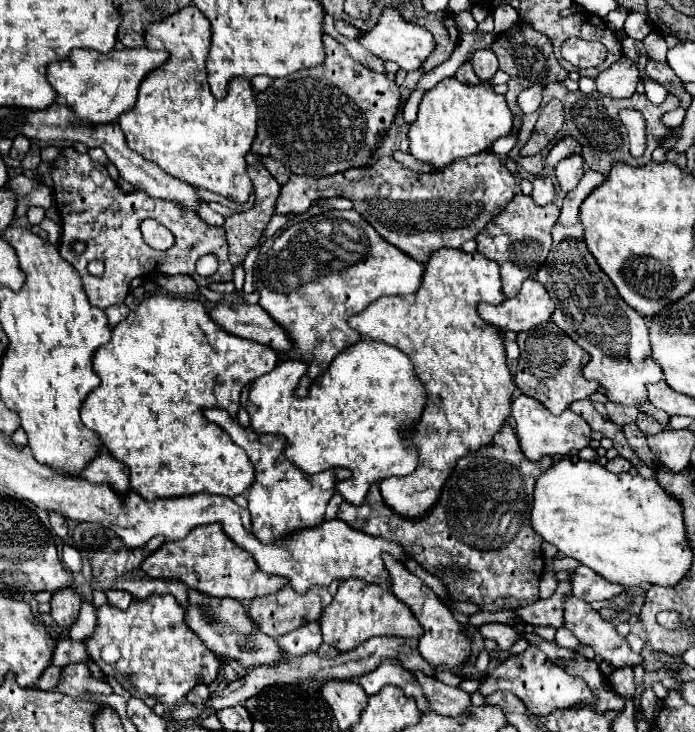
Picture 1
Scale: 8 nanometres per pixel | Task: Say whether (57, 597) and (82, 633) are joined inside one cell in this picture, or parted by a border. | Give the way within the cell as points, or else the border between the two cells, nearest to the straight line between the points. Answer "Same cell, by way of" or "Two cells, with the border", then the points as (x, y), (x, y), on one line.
Two cells, with the border (67, 631), (76, 623), (77, 617), (79, 616), (81, 605), (84, 602)

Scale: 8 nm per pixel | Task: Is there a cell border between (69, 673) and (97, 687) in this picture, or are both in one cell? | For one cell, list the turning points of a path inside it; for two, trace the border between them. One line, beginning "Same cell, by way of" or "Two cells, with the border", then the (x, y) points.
Same cell, by way of (80, 681)

